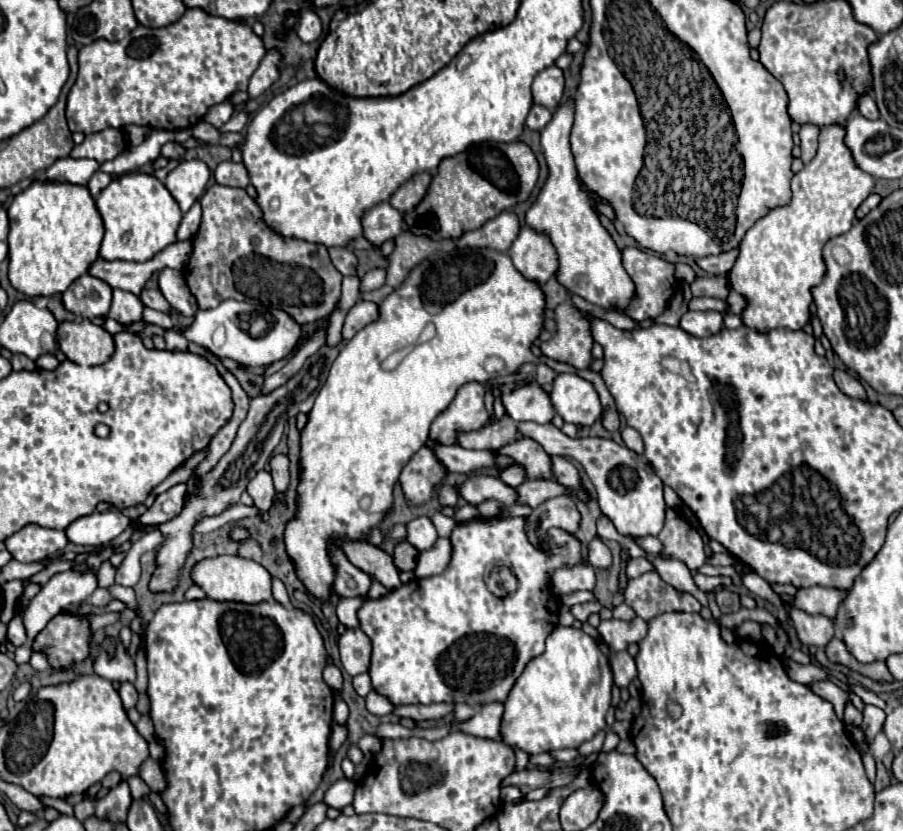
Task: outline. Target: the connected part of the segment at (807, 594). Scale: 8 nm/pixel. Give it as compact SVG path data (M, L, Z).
M813 585L807 589L801 589L795 599L795 607L811 613L811 615L825 615L835 619L839 613L841 603L847 599L847 591L837 587L821 587Z

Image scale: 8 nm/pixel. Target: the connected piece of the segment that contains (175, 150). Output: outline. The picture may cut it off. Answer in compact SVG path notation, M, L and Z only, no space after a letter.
M165 143L163 147L161 147L161 155L163 157L167 157L167 159L175 159L175 157L181 157L185 153L185 149L179 145L179 143Z

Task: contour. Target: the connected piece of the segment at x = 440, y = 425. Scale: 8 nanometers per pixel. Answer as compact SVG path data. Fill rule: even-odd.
M481 383L463 385L447 411L433 421L429 437L437 439L439 443L455 443L457 431L473 431L483 427L489 421L483 397L485 389Z

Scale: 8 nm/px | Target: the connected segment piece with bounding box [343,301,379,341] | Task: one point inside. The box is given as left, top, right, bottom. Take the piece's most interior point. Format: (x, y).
(363, 313)

